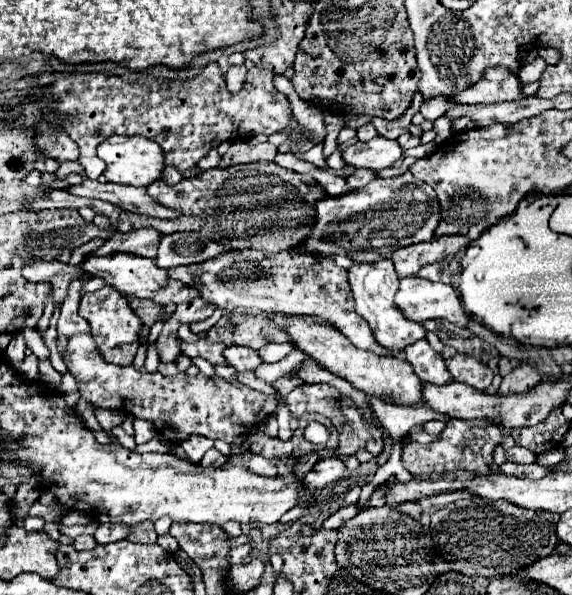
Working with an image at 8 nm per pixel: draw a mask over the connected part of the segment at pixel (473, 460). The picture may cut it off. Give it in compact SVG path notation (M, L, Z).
M448 420L446 428L440 434L442 438L432 444L418 444L408 442L402 450L402 462L406 470L414 476L430 476L430 474L442 474L442 472L454 472L454 470L474 470L476 474L486 474L492 464L492 452L494 446L502 444L502 430L490 422L462 422L462 420Z

